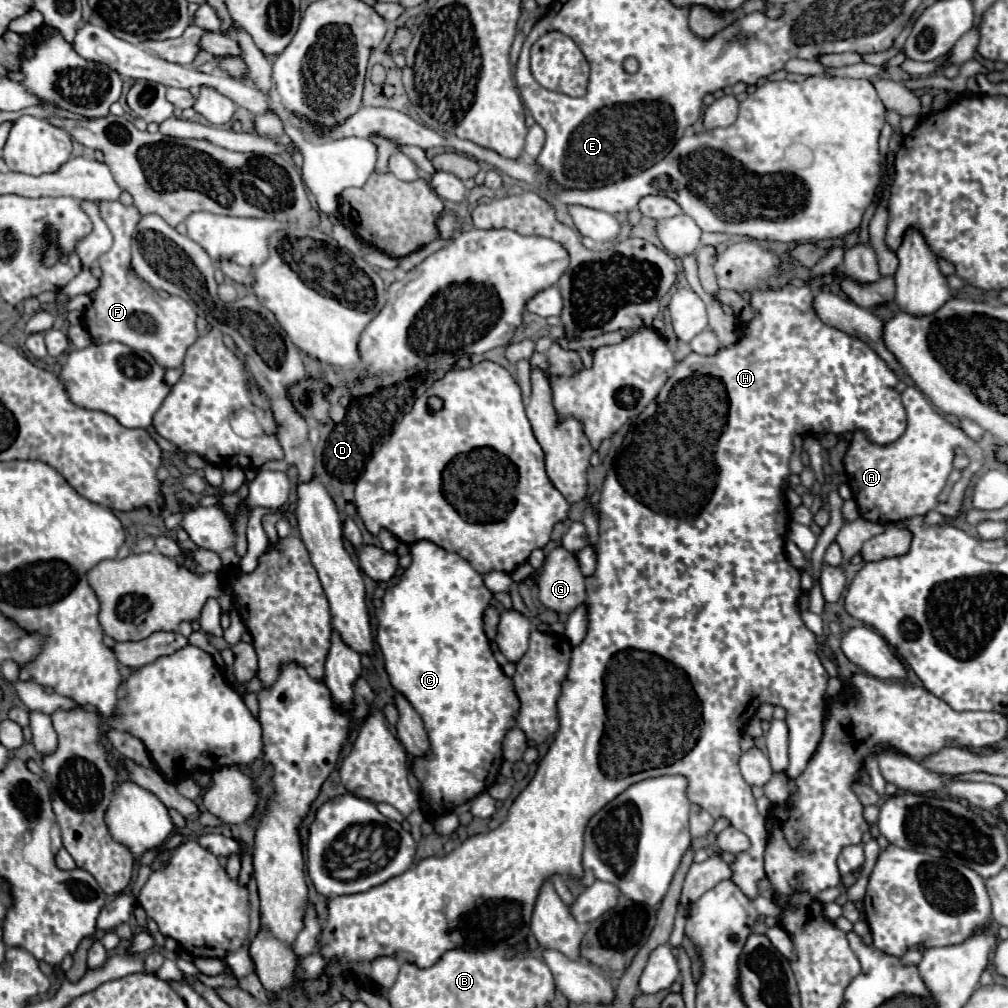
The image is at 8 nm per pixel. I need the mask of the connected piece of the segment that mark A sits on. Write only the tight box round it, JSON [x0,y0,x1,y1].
[844,386,984,524]

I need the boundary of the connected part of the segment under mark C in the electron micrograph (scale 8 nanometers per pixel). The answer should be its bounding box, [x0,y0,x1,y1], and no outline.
[376,540,518,820]

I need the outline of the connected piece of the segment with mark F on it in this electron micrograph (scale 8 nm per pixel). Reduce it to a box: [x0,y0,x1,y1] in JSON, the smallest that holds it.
[84,202,198,368]

